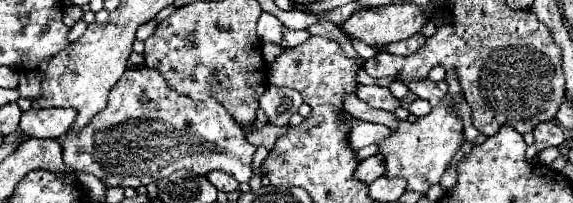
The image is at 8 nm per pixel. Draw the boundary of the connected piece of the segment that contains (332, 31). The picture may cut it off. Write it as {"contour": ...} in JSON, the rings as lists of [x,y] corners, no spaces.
{"contour":[[[321,18],[317,22],[313,22],[311,26],[307,26],[309,34],[319,34],[319,36],[327,36],[339,44],[343,44],[343,50],[347,52],[347,56],[357,56],[357,52],[353,50],[351,42],[343,36],[343,32],[339,32],[339,28],[329,20],[329,18]]]}

